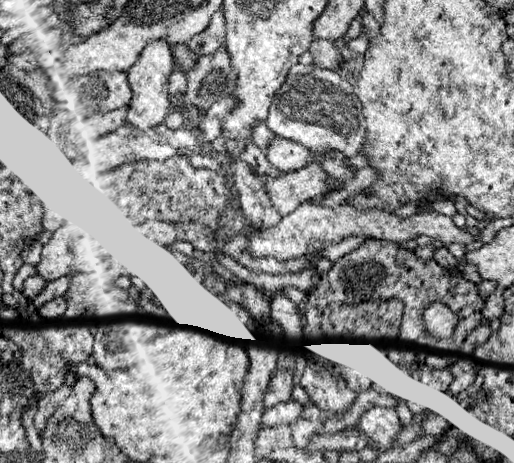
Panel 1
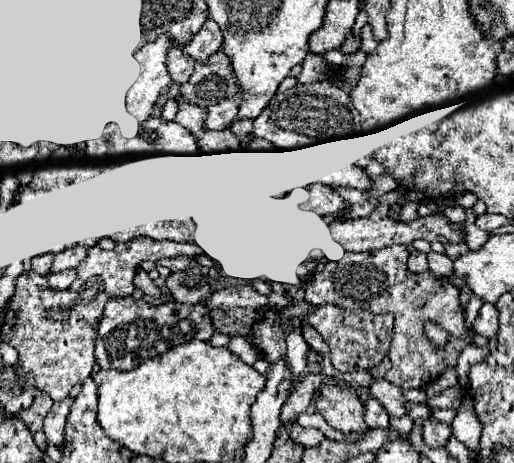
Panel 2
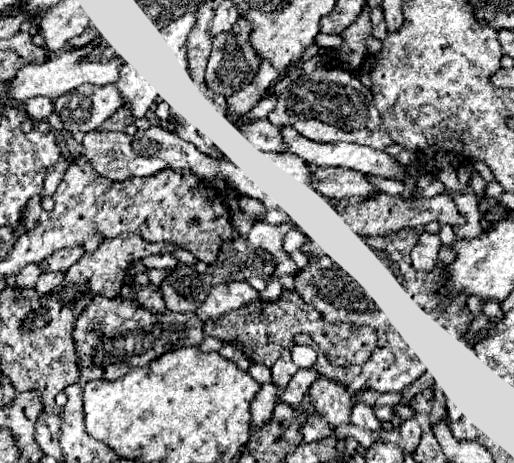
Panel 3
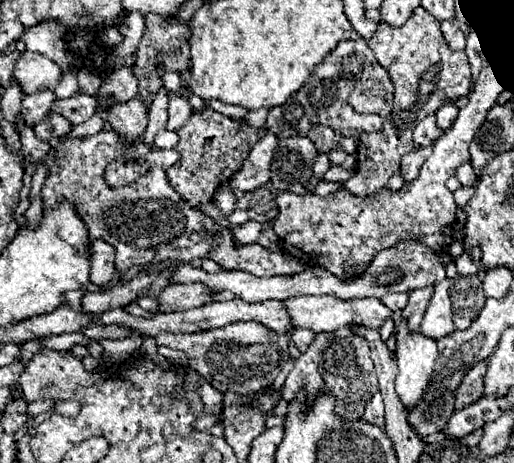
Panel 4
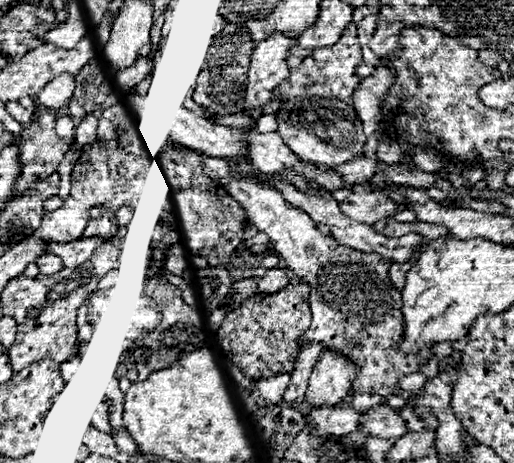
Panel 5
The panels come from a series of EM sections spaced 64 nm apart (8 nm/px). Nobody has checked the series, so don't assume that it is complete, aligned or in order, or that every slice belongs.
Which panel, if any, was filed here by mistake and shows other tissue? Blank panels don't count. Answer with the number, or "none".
none

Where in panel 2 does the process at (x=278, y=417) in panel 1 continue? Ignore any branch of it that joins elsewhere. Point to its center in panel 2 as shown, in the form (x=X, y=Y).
(x=306, y=437)

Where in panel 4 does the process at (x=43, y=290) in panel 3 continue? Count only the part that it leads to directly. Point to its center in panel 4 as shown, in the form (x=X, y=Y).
(x=426, y=130)

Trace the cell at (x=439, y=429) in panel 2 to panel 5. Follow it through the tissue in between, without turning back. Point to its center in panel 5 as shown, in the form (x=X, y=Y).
(x=417, y=446)

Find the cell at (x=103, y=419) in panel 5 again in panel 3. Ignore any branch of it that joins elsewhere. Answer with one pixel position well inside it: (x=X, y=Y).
(x=32, y=332)

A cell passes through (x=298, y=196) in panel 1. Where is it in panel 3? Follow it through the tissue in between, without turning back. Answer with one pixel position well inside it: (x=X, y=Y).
(x=333, y=183)

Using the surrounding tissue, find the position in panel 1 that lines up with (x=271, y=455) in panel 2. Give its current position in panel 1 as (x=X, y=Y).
(x=257, y=438)

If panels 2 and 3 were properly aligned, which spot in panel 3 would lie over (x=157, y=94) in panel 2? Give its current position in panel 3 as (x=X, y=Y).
(x=151, y=108)

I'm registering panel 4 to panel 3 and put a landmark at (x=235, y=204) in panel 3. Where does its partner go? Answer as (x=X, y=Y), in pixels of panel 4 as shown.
(x=283, y=257)

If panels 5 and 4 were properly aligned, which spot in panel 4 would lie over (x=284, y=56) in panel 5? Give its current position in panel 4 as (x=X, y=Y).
(x=290, y=411)

